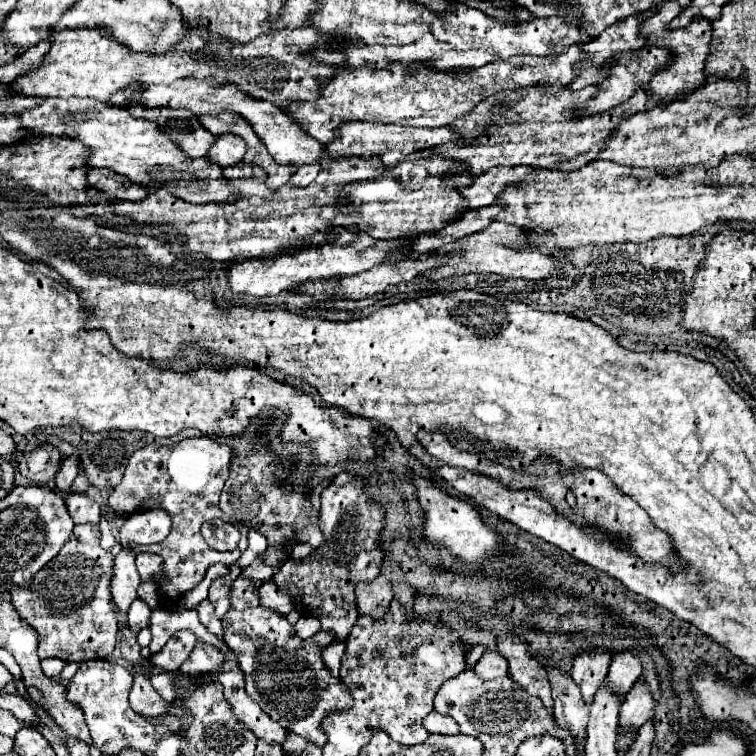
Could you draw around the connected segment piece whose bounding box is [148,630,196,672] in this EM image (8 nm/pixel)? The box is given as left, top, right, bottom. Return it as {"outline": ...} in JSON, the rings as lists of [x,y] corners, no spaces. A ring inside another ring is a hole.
{"outline":[[[180,630],[168,640],[168,644],[158,654],[152,654],[148,660],[152,660],[158,666],[166,666],[168,672],[178,670],[182,666],[182,662],[188,658],[188,654],[192,652],[194,644],[196,644],[194,632]]]}

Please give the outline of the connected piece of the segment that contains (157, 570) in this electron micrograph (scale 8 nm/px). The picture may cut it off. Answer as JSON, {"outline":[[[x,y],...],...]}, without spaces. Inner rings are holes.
{"outline":[[[144,552],[138,554],[136,566],[142,580],[154,580],[154,582],[162,580],[162,558],[158,558],[156,554],[144,554]]]}

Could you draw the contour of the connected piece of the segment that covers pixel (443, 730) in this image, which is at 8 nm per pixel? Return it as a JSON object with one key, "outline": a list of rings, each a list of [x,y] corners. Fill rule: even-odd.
{"outline":[[[432,710],[432,712],[424,718],[424,728],[426,728],[430,734],[460,734],[458,724],[454,722],[454,718],[436,714],[436,710]]]}

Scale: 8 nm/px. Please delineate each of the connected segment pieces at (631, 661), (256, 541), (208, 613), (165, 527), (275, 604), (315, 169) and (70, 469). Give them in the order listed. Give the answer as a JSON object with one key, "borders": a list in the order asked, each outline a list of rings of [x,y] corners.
{"borders":[[[[620,650],[618,654],[614,654],[614,660],[610,664],[606,686],[610,690],[616,690],[620,696],[624,696],[640,674],[642,674],[640,658],[636,658],[630,650]]],[[[250,530],[250,532],[248,532],[248,548],[242,552],[242,556],[238,558],[236,564],[238,564],[240,568],[250,566],[260,554],[266,552],[266,546],[268,546],[266,538],[264,538],[262,534],[258,534],[256,530]]],[[[202,600],[198,606],[198,616],[200,616],[200,622],[216,636],[222,636],[222,622],[218,620],[218,616],[214,614],[214,606],[208,602],[208,600]]],[[[146,510],[126,518],[118,530],[120,544],[154,544],[170,534],[170,516],[166,510]]],[[[270,580],[260,586],[260,604],[266,608],[282,610],[282,614],[288,614],[294,606],[290,602],[290,598],[286,598],[286,594],[280,594],[278,586],[274,586],[274,582],[270,582]]],[[[301,166],[298,168],[298,172],[290,177],[289,182],[306,187],[320,174],[320,170],[322,170],[322,166]]],[[[68,456],[68,458],[62,462],[62,466],[60,466],[58,474],[56,474],[56,488],[58,488],[60,492],[68,492],[70,486],[72,486],[72,482],[74,482],[74,478],[78,476],[78,470],[80,470],[80,460],[78,460],[78,456]]]]}

